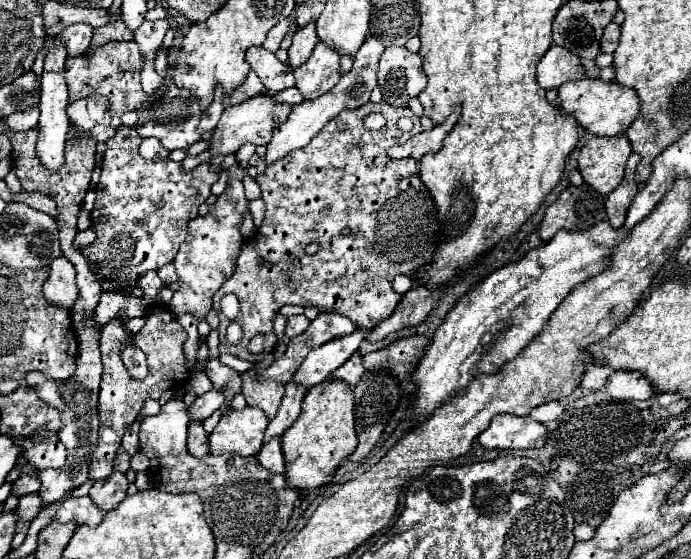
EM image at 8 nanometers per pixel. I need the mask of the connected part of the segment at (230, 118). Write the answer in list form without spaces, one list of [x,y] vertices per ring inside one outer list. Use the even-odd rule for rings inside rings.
[[[258,95],[258,97],[252,97],[240,105],[228,105],[212,133],[212,139],[210,139],[210,145],[208,145],[208,151],[212,155],[210,159],[210,169],[220,173],[222,171],[222,159],[228,155],[228,153],[236,153],[244,143],[254,143],[254,145],[268,145],[270,143],[270,135],[272,135],[272,129],[274,129],[274,123],[272,123],[272,109],[274,105],[278,105],[270,95]]]

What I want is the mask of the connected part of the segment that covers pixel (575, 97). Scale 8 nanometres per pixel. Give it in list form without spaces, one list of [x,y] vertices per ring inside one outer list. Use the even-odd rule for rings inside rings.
[[[582,79],[564,83],[558,89],[558,105],[564,115],[572,115],[586,131],[600,137],[614,137],[618,133],[626,133],[626,129],[638,117],[640,111],[640,99],[634,89],[618,85],[614,81],[606,83],[602,79]]]

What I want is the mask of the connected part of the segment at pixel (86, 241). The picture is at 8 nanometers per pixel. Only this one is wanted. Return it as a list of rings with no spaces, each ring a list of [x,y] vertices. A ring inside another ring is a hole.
[[[92,227],[84,230],[79,231],[75,237],[74,240],[74,246],[75,248],[84,248],[88,245],[91,245],[94,242],[94,239],[96,239],[96,233]]]

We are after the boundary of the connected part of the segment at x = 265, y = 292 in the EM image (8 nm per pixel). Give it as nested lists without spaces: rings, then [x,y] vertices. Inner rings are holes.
[[[384,101],[378,105],[366,103],[360,109],[342,111],[306,147],[290,151],[290,155],[278,159],[278,163],[272,163],[264,169],[264,173],[256,175],[266,203],[266,217],[258,227],[256,239],[252,235],[242,245],[234,275],[214,295],[214,309],[220,317],[220,353],[254,361],[248,351],[250,339],[256,335],[270,337],[270,321],[284,305],[304,305],[340,313],[356,327],[364,327],[368,331],[392,315],[400,301],[400,295],[392,289],[392,277],[396,275],[396,269],[392,267],[398,267],[398,275],[404,273],[408,277],[416,277],[416,269],[430,263],[440,235],[434,203],[418,175],[418,161],[398,161],[386,155],[386,149],[406,143],[420,131],[420,119],[410,109],[396,109]],[[376,111],[384,113],[386,125],[380,131],[368,131],[362,125],[362,119]],[[338,123],[346,123],[346,131],[340,131]],[[312,241],[320,241],[320,251],[316,255],[306,255],[304,247]],[[226,293],[234,293],[240,301],[240,313],[234,321],[242,327],[244,337],[238,345],[226,345],[226,327],[230,319],[220,311],[220,299]]]

